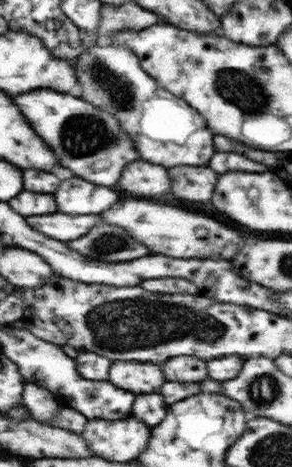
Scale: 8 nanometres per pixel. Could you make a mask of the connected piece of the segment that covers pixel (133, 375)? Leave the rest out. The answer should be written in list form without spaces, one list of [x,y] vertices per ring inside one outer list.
[[[119,361],[113,363],[109,369],[109,381],[119,389],[133,391],[135,395],[141,393],[155,393],[165,383],[159,365],[151,363],[133,363],[133,361]]]

